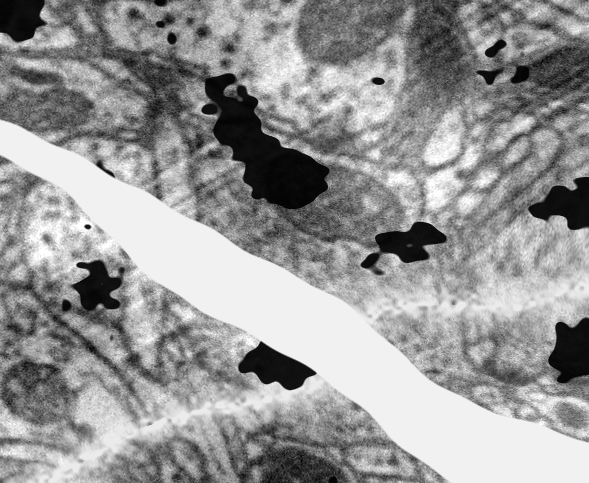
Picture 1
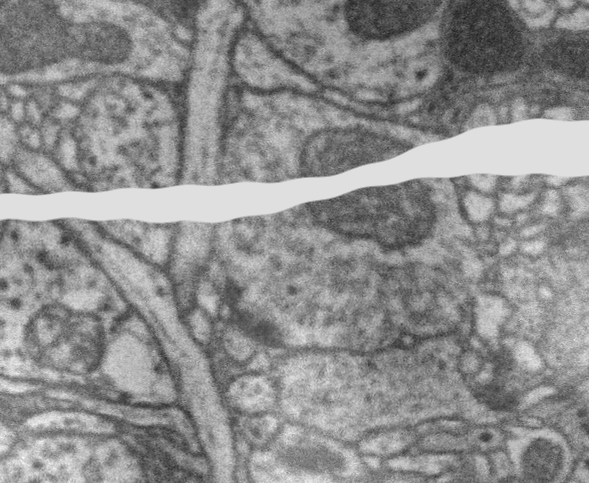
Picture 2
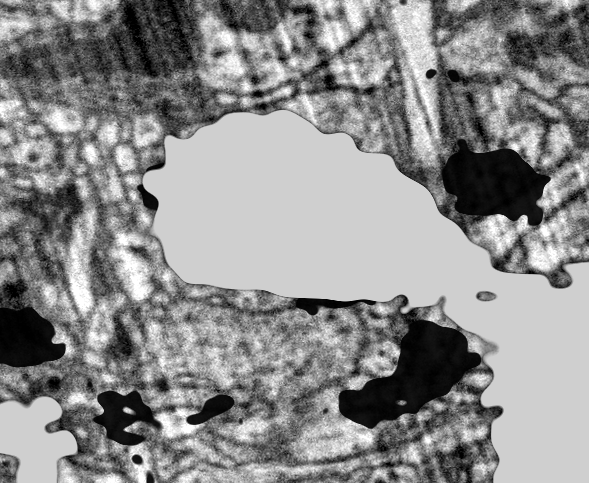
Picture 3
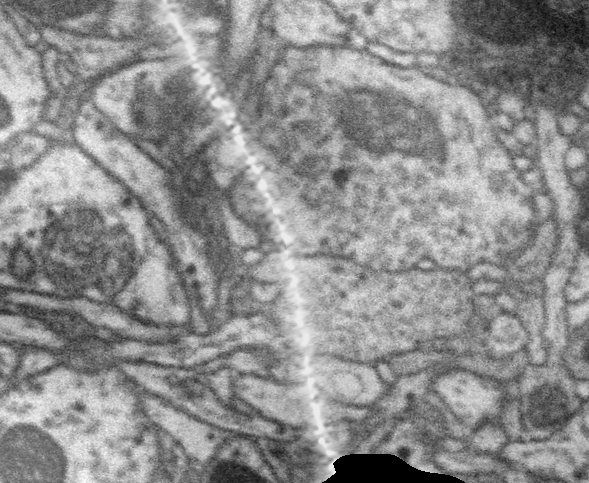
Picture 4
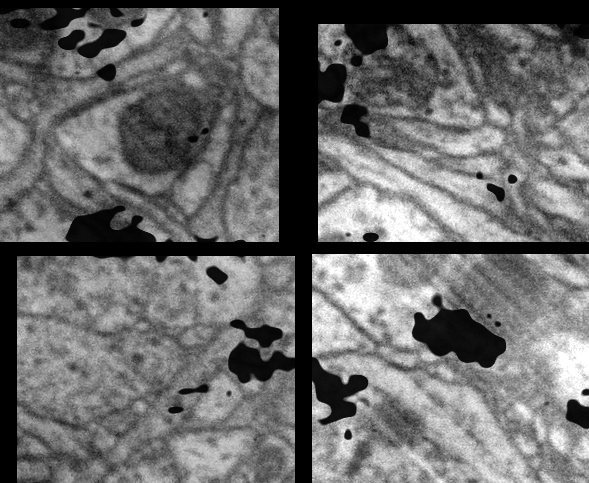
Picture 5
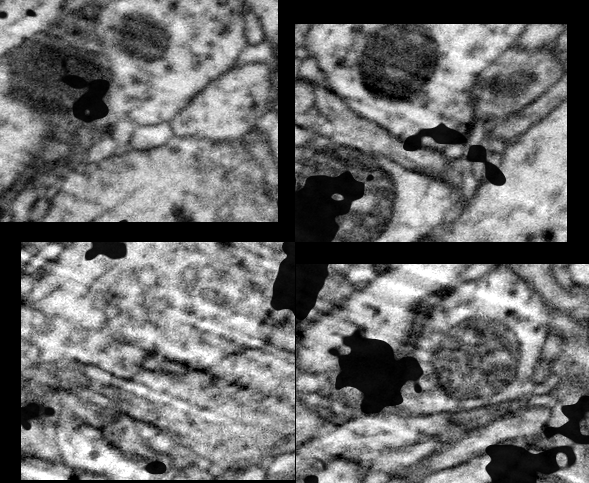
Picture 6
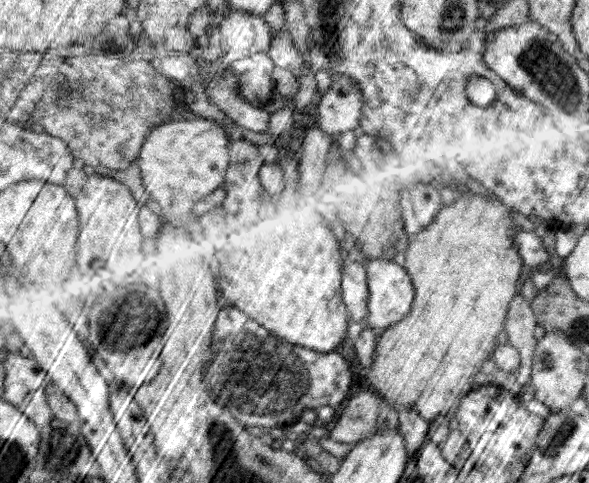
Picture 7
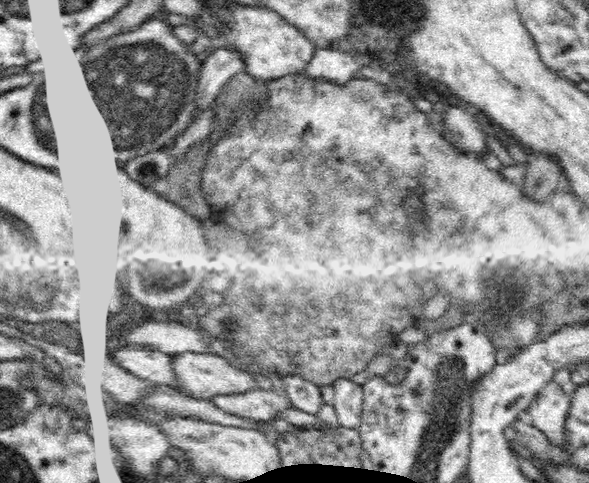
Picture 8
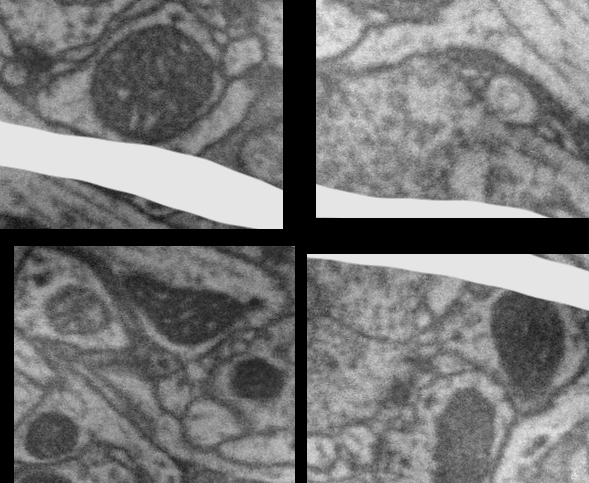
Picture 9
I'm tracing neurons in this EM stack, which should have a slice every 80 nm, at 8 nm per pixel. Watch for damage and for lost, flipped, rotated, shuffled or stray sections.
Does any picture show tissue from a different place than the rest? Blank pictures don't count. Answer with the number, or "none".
7

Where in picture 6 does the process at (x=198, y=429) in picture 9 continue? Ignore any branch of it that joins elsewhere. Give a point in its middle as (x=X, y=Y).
(x=338, y=481)

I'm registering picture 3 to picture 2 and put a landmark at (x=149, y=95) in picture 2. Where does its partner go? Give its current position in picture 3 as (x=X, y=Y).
(x=480, y=93)

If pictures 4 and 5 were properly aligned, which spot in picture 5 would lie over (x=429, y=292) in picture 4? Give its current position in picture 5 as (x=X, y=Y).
(x=146, y=352)

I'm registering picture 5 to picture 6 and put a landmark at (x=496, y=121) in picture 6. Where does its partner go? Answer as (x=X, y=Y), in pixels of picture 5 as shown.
(x=12, y=56)

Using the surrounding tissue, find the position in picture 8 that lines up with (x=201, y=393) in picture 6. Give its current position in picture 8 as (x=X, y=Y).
(x=362, y=301)

